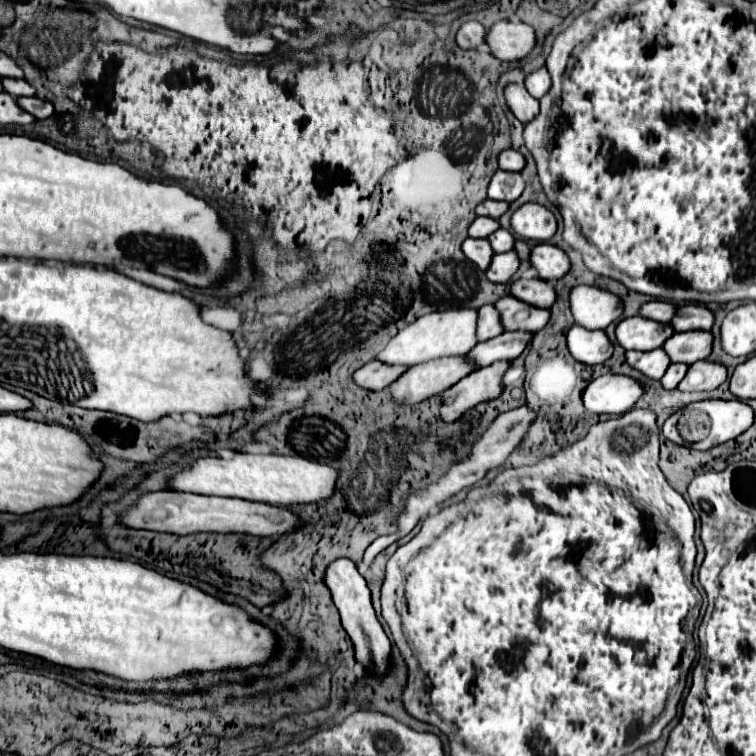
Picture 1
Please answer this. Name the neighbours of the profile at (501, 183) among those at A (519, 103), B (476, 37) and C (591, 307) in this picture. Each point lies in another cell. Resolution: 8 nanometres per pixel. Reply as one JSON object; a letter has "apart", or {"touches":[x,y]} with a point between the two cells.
{"A":"apart","B":"apart","C":"apart"}

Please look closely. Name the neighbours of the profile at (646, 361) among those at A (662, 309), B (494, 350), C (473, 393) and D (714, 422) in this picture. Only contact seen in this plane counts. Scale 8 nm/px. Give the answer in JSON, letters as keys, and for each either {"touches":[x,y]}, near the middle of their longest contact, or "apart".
{"A":"apart","B":"apart","C":"apart","D":"apart"}

